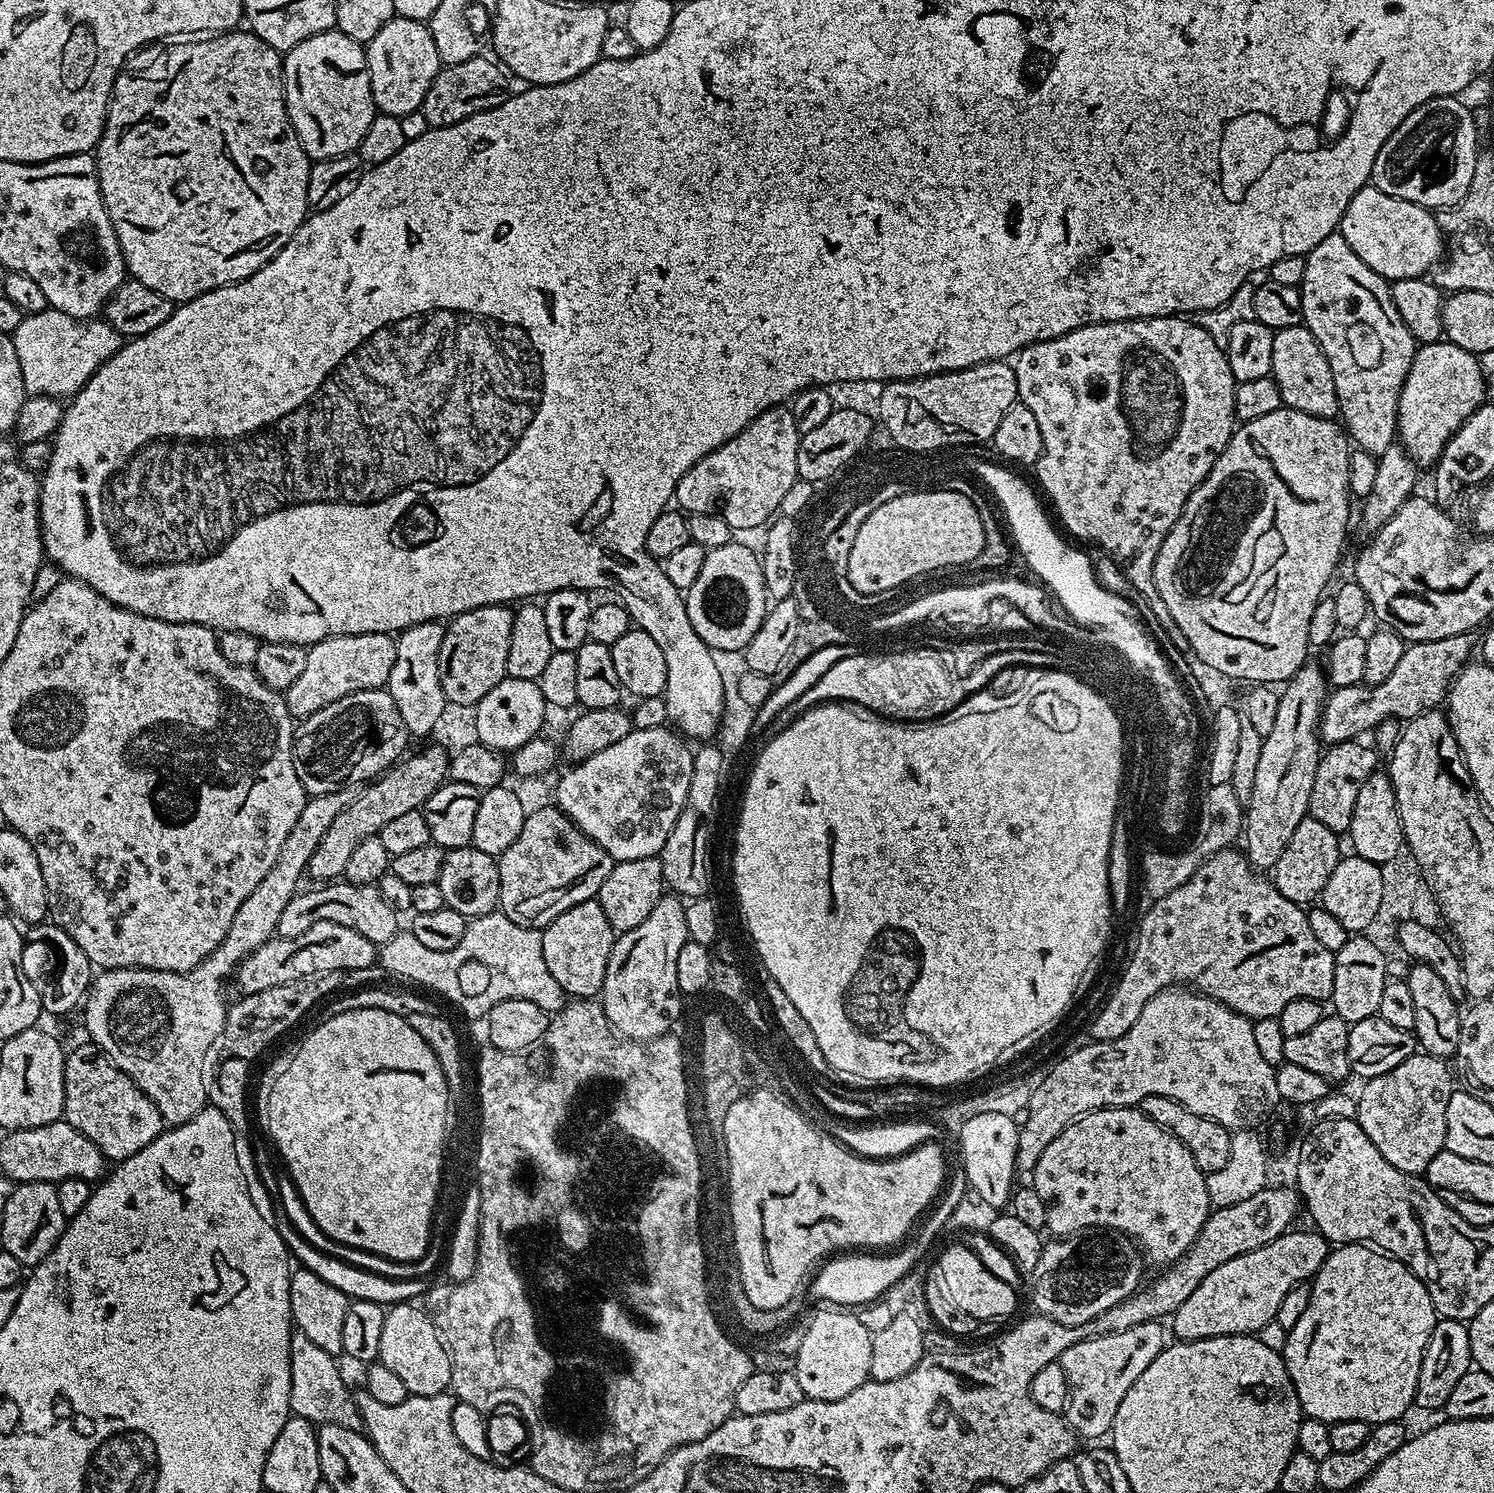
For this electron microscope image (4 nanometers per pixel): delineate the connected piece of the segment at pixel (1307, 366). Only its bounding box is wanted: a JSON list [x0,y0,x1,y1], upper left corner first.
[1271,323,1339,418]

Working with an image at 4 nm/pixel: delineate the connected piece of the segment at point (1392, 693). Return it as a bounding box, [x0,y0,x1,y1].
[1320,632,1474,746]

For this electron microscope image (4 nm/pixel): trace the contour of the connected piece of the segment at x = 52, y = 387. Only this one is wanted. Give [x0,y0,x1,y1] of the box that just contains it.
[11,308,122,398]

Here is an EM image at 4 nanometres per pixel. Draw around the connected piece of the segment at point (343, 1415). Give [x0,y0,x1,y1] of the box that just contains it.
[290,1331,360,1429]

